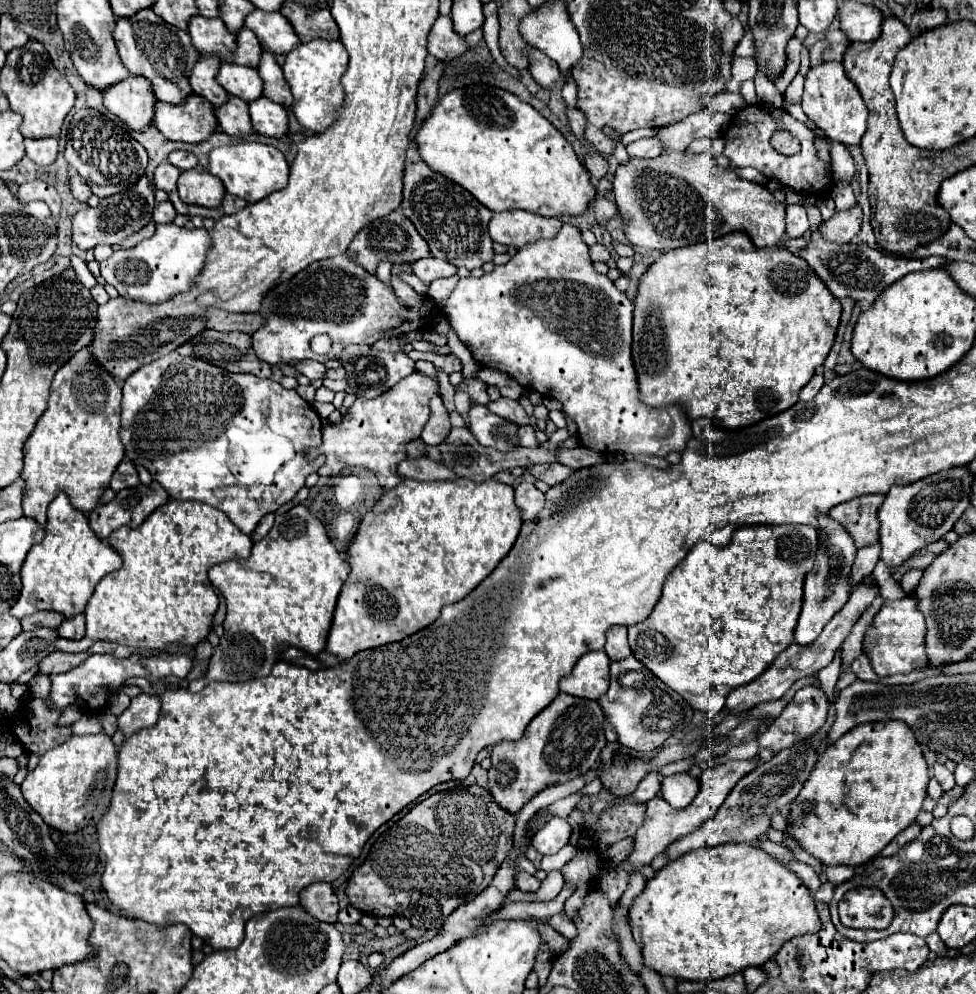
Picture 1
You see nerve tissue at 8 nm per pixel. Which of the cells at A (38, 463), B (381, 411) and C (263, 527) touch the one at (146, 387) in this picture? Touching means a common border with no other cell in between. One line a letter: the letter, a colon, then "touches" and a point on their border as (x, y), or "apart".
A: touches (120, 422)
B: touches (323, 463)
C: touches (259, 521)

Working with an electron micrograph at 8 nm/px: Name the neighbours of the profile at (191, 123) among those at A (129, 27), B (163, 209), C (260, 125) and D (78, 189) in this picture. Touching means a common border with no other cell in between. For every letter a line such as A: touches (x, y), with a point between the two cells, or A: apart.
A: touches (173, 103)
B: apart
C: apart
D: apart

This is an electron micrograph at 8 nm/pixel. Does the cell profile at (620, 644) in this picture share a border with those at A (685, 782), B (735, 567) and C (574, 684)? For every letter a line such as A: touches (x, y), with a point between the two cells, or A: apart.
A: apart
B: touches (628, 642)
C: touches (607, 655)

